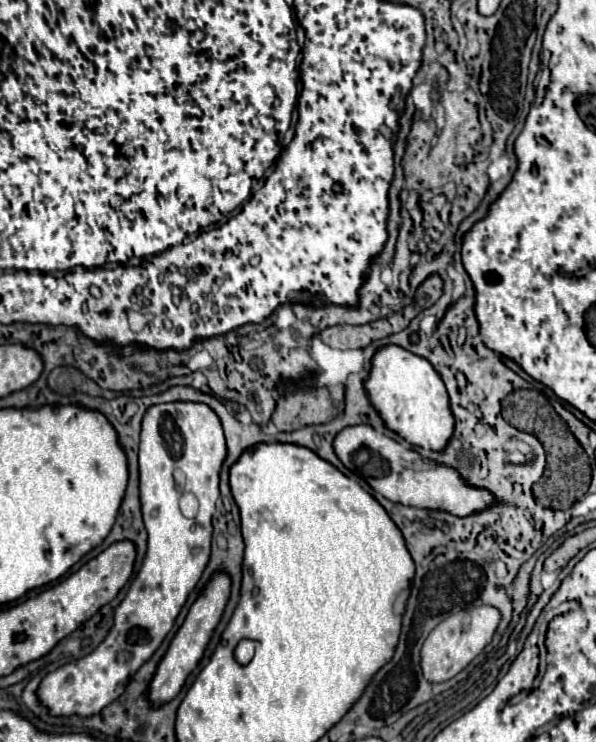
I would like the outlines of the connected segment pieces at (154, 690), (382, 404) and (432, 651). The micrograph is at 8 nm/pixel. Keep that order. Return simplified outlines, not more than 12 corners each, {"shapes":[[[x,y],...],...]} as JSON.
{"shapes":[[[214,577],[188,611],[160,661],[148,697],[154,707],[180,693],[202,659],[230,597]],[[398,345],[372,359],[366,391],[388,429],[442,451],[446,387]],[[500,611],[442,621],[422,647],[428,681],[458,675],[492,641]]]}

